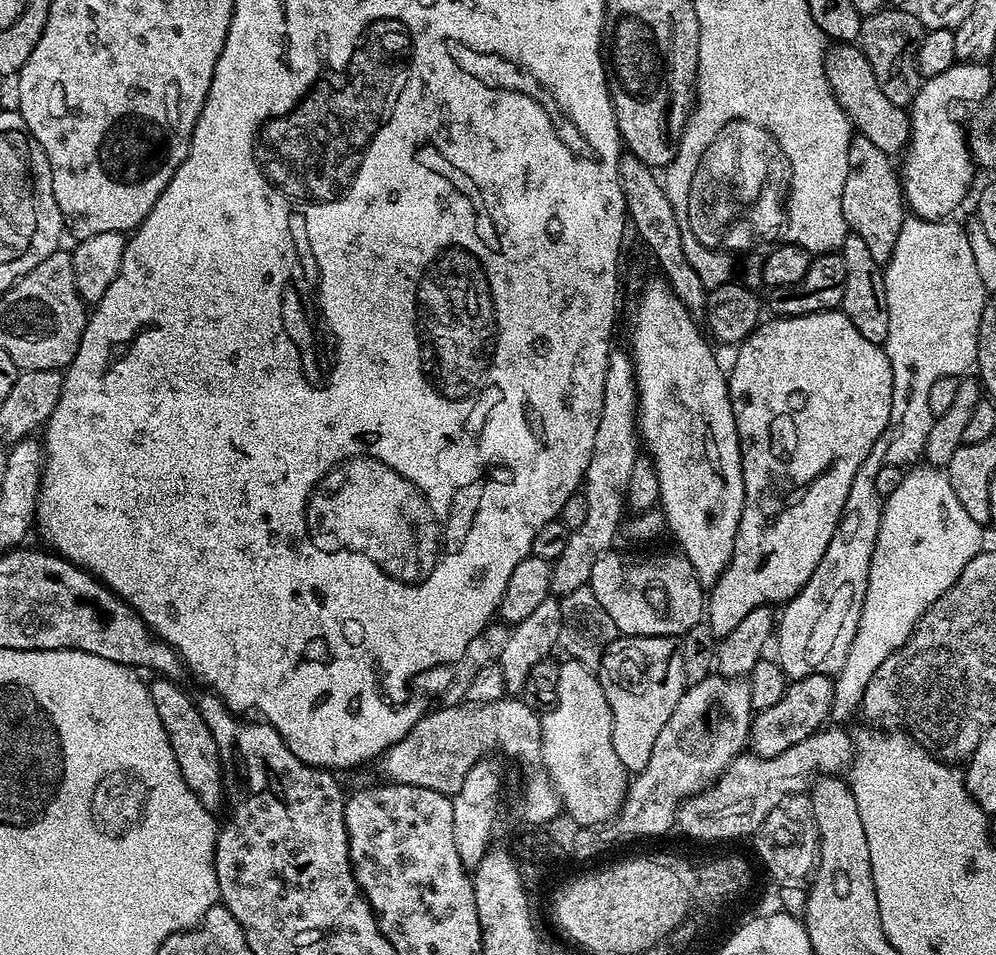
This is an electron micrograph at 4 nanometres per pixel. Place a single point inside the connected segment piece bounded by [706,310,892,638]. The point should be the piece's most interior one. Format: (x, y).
(810, 396)

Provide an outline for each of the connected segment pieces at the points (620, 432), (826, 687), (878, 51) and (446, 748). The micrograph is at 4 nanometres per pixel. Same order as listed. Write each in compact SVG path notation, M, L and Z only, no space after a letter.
M613 350L608 354L608 369L604 383L604 397L598 431L594 434L594 450L590 454L590 466L582 485L586 502L586 519L582 526L568 533L566 550L552 564L551 591L563 594L585 587L591 581L594 562L613 547L612 539L626 516L625 493L630 474L638 455L638 413L636 411L636 377L632 374L632 361L627 351Z
M813 674L801 680L789 683L786 694L774 702L774 706L766 706L766 710L756 712L752 717L752 729L748 731L748 744L757 756L777 756L782 750L790 750L790 746L798 746L806 738L810 738L829 723L832 716L833 677Z
M885 6L880 11L863 17L860 21L860 38L858 47L863 52L866 62L870 62L870 70L874 70L882 94L894 102L894 106L907 109L912 99L918 94L922 77L918 70L918 46L922 46L922 38L926 29L917 18L915 11L904 8Z
M505 698L489 704L461 702L440 706L437 712L431 712L421 716L406 738L391 744L379 757L378 765L384 771L385 781L422 786L451 797L458 786L462 786L466 774L495 748L524 764L541 763L540 716L537 709L523 699Z

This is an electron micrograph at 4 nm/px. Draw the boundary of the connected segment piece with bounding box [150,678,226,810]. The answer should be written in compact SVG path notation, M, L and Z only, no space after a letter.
M167 678L151 681L150 691L154 698L154 706L158 710L158 718L162 718L162 730L166 730L166 738L170 738L178 770L182 770L182 778L186 778L186 786L194 790L202 806L216 810L216 807L219 804L221 807L226 800L226 777L224 766L220 763L218 742L214 742L214 734L210 734L210 726L206 726L196 700L188 697L180 687L177 681Z

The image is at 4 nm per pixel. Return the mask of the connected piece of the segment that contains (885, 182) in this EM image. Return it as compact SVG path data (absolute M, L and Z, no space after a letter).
M856 134L853 135L848 151L848 173L846 186L842 186L842 218L846 218L849 233L858 235L862 242L870 249L874 262L882 266L887 265L894 254L894 246L898 242L898 234L902 230L902 222L906 218L906 205L904 203L904 190L900 187L900 178L897 165L892 165L893 157L887 152L878 150L870 138Z

